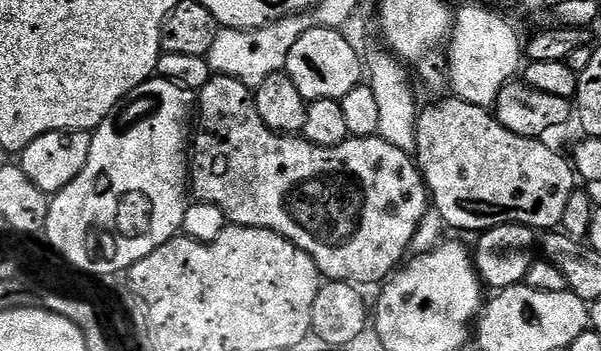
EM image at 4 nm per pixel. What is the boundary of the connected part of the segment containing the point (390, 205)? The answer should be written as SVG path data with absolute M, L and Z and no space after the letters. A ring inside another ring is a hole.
M210 75L208 82L199 90L198 96L201 97L198 100L196 97L195 100L195 135L191 140L191 192L200 203L219 206L219 210L225 212L226 221L230 225L239 228L271 230L287 238L313 259L315 266L321 271L326 281L342 280L358 286L377 283L380 285L398 271L399 265L406 259L405 251L408 253L412 249L415 234L426 213L431 210L429 189L425 187L425 179L421 177L416 159L410 153L399 150L399 146L391 146L391 142L387 142L379 135L350 136L348 140L339 142L339 146L324 148L307 142L297 134L273 132L263 122L263 118L259 118L257 102L251 95L251 89L230 76Z

